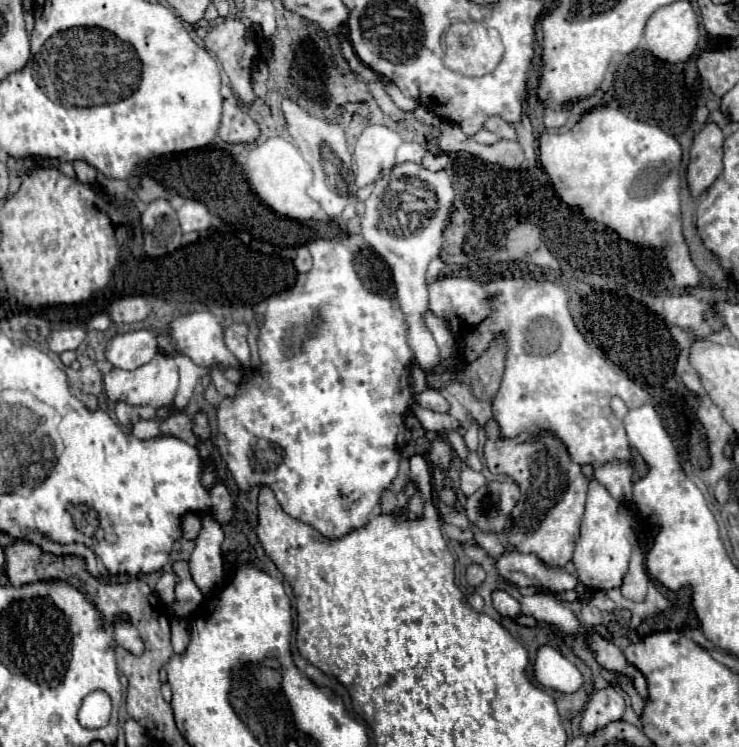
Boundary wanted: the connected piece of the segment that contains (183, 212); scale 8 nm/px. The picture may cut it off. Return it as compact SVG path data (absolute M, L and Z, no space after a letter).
M187 199L183 207L179 207L177 211L179 215L179 223L183 233L191 233L191 231L203 231L209 229L211 225L211 215L205 209L205 205L201 205L195 199Z

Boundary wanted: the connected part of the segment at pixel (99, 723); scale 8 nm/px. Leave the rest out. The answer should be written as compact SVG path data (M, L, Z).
M93 691L85 697L79 709L79 723L85 729L99 729L109 723L111 717L111 699L105 691Z

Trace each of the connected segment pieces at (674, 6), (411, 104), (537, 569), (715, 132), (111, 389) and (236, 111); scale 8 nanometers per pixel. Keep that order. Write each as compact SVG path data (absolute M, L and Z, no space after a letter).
M675 1L671 5L665 5L661 9L657 9L657 13L653 13L645 25L645 41L647 41L647 53L651 53L653 57L667 61L667 63L681 63L687 61L699 41L699 23L697 23L697 15L691 7L689 1Z
M387 83L387 89L389 89L389 95L395 99L395 103L397 103L401 109L405 109L405 111L417 109L417 105L419 105L417 99L407 99L407 97L405 97L395 85L391 85L391 83Z
M505 551L495 559L497 573L519 585L519 587L535 587L549 589L553 593L571 591L577 587L575 575L567 573L561 567L549 567L537 555L525 555L519 551Z
M705 125L693 141L691 161L687 165L687 185L691 197L699 197L721 175L723 133L717 125Z
M159 352L147 365L141 365L133 371L123 371L123 369L113 369L109 375L105 375L105 393L111 401L123 401L129 405L149 405L153 409L171 405L175 391L177 391L177 381L179 381L179 365L174 359L176 355L165 355Z
M233 97L223 101L219 137L227 143L249 143L259 137L257 123L241 107L237 107Z

